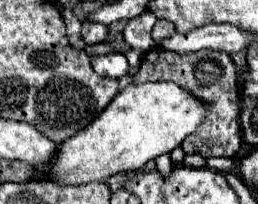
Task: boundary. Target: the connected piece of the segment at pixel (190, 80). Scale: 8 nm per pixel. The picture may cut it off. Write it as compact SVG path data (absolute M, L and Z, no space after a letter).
M152 47L144 53L140 71L134 75L134 83L146 81L174 81L198 99L212 103L212 115L184 139L182 149L186 153L200 153L204 157L232 157L242 143L240 133L240 97L236 87L236 63L228 53L220 53L214 49L200 49L198 53L168 53L166 49Z

